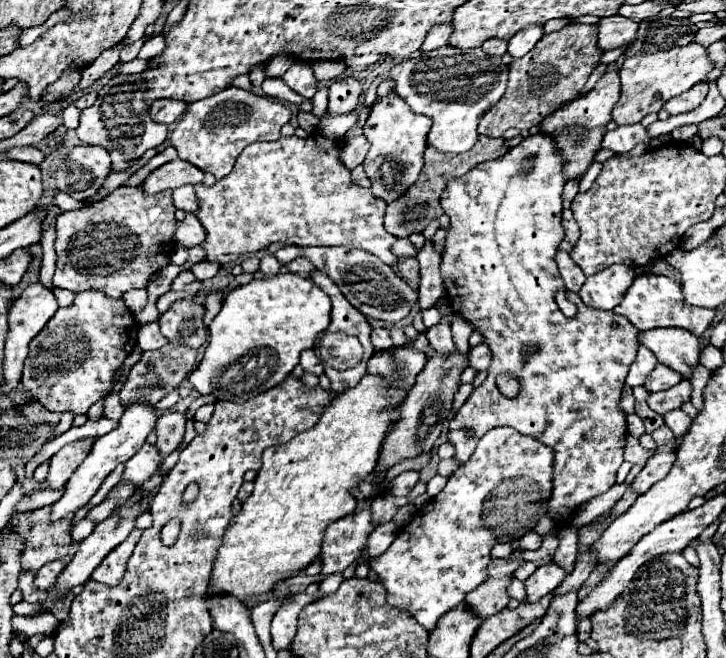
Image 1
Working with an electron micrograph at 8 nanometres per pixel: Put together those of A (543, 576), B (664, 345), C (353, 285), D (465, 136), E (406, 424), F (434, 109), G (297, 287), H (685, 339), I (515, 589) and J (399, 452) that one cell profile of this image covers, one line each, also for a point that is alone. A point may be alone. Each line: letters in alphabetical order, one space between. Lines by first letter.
A
B H
C
D F
E J
G
I

